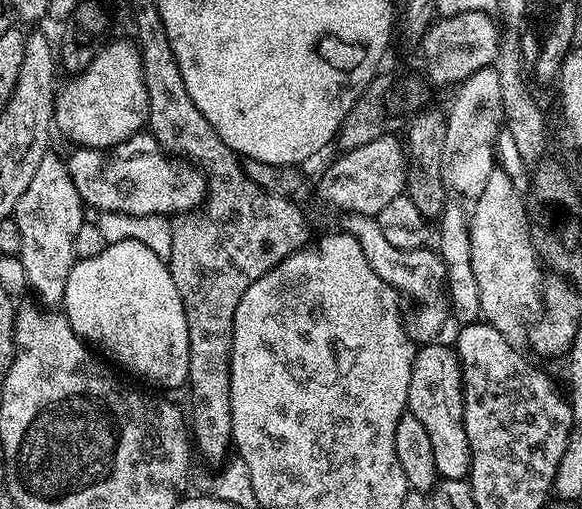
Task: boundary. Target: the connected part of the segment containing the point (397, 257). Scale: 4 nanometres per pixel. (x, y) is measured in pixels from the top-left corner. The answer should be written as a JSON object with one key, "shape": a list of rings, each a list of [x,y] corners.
{"shape":[[[347,213],[342,216],[342,219],[342,230],[346,234],[352,235],[357,241],[357,245],[361,245],[361,249],[365,249],[365,261],[369,261],[373,273],[377,273],[377,277],[381,277],[381,281],[385,281],[404,296],[412,295],[415,299],[421,299],[419,301],[434,300],[436,298],[434,295],[439,290],[441,292],[444,290],[447,271],[438,250],[431,248],[430,251],[430,246],[427,245],[415,249],[397,249],[385,238],[374,215]]]}

